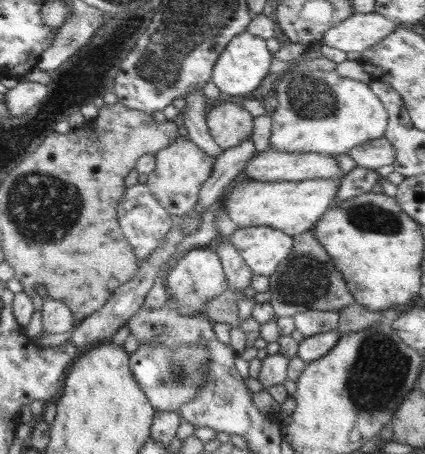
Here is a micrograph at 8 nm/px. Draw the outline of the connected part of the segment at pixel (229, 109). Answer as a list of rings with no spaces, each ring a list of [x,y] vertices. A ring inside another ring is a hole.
[[[239,101],[214,103],[206,116],[209,132],[222,150],[235,147],[252,136],[254,118]]]

